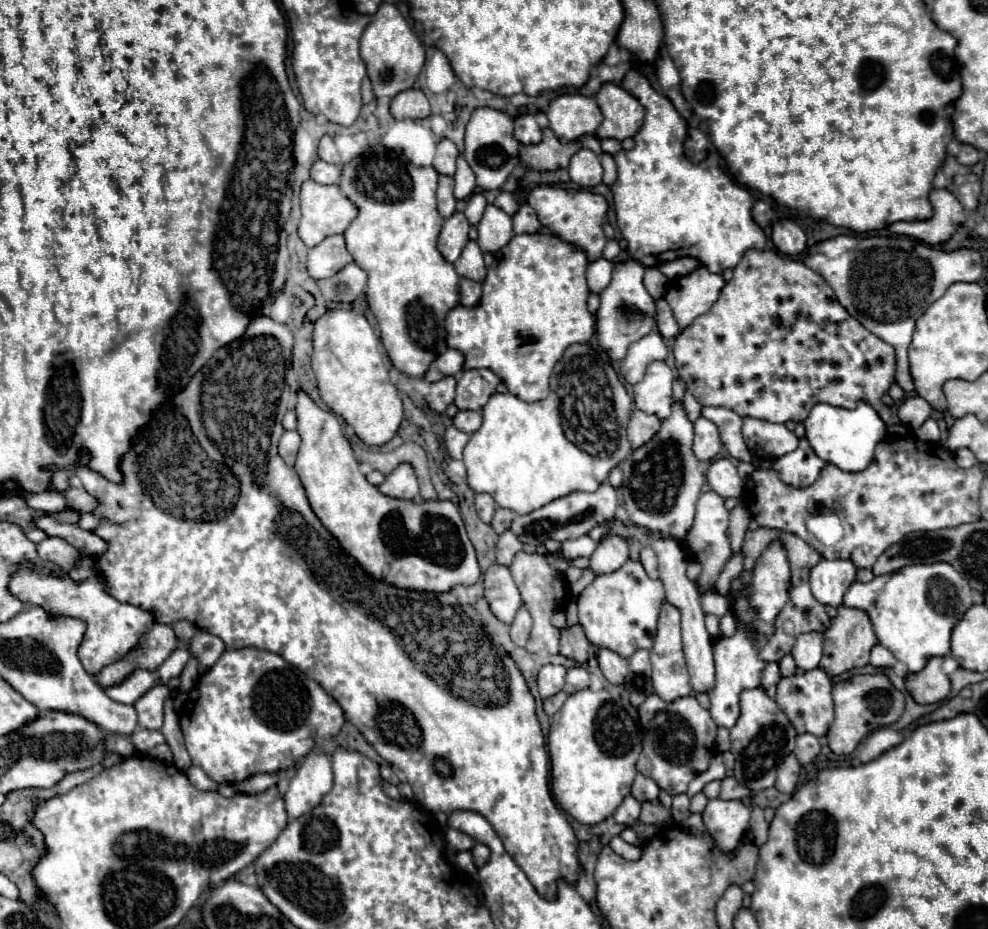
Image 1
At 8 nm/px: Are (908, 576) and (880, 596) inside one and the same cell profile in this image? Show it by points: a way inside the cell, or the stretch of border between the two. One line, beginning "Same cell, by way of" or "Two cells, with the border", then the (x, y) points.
Same cell, by way of (893, 588)

